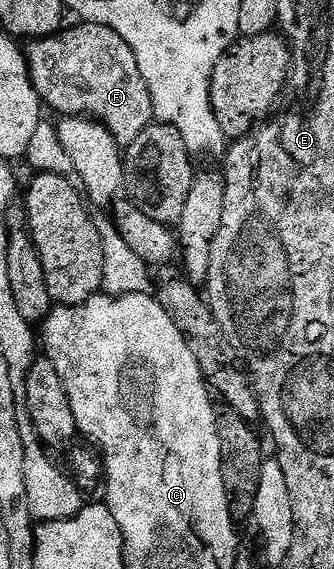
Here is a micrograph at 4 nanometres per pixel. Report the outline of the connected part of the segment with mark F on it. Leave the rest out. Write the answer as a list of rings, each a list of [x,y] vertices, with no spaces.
[[[88,21],[76,25],[28,44],[29,77],[48,110],[58,111],[61,117],[92,117],[112,133],[117,143],[128,145],[155,119],[149,86],[139,73],[139,61],[135,61],[131,45],[115,29]]]

